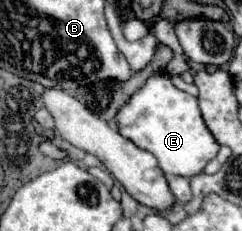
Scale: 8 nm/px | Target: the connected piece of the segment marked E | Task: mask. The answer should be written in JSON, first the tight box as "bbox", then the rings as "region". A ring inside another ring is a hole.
{"bbox":[116,73,220,179],"region":[[[158,73],[152,75],[146,85],[132,95],[128,105],[118,111],[116,123],[124,137],[134,141],[140,149],[150,151],[158,159],[158,165],[166,175],[180,175],[190,179],[202,173],[204,165],[216,157],[220,149],[218,141],[204,125],[198,99],[178,91],[168,77]]]}

